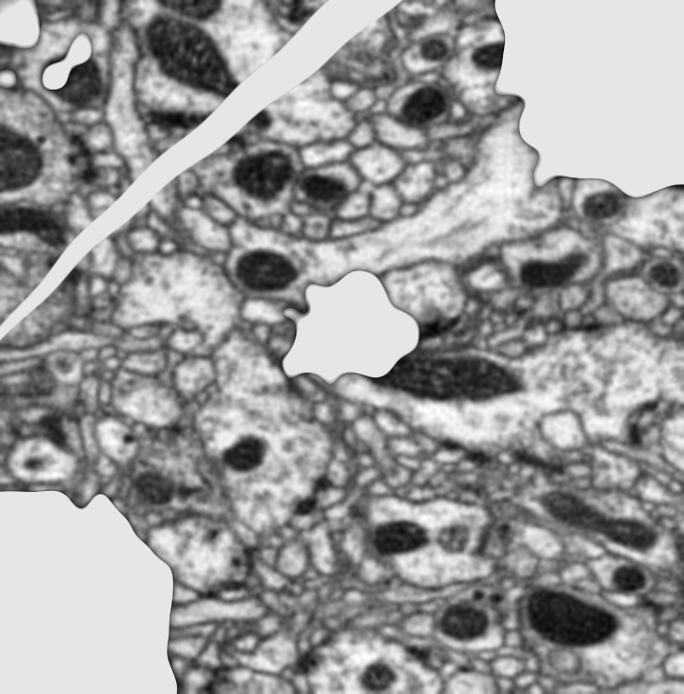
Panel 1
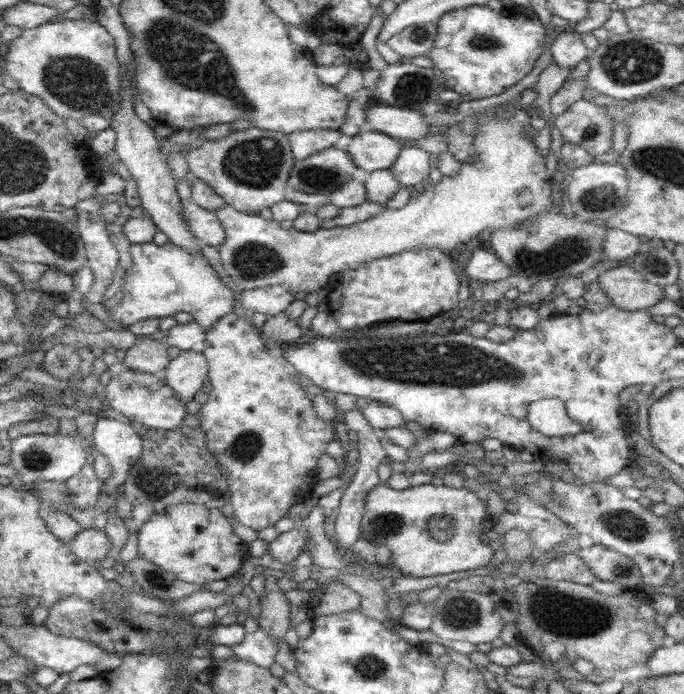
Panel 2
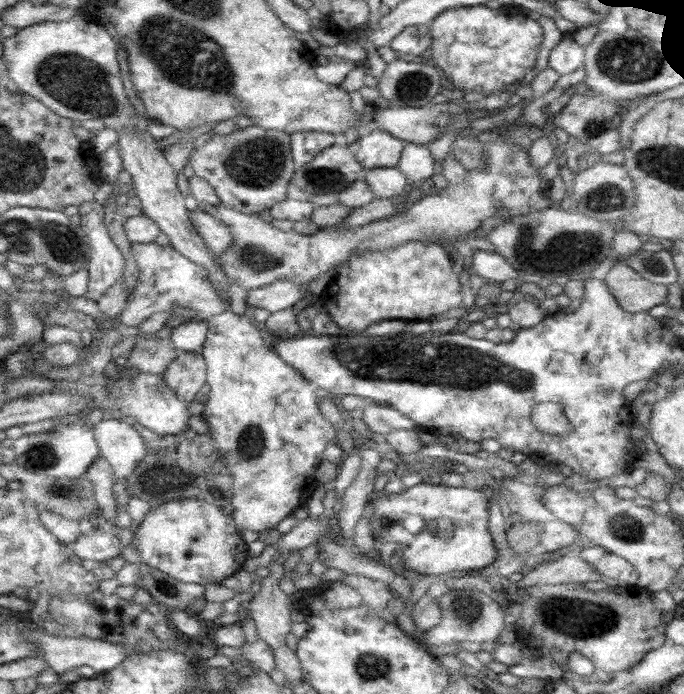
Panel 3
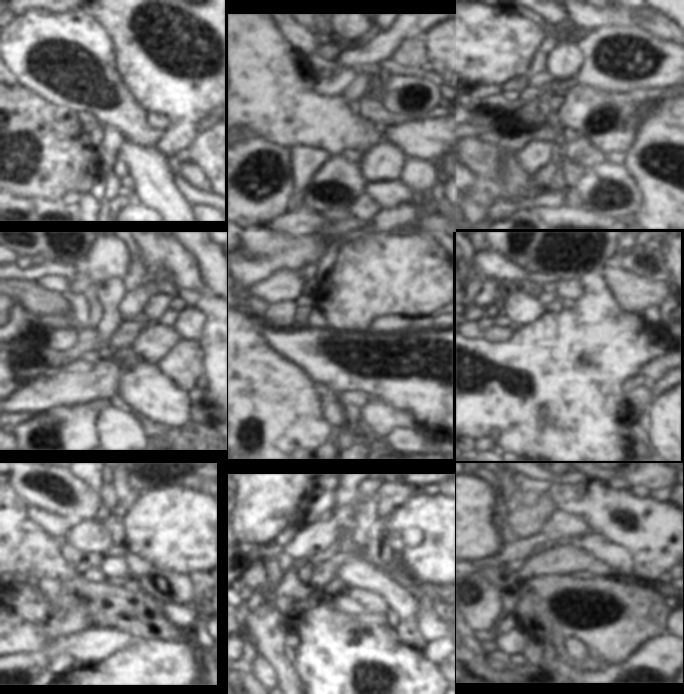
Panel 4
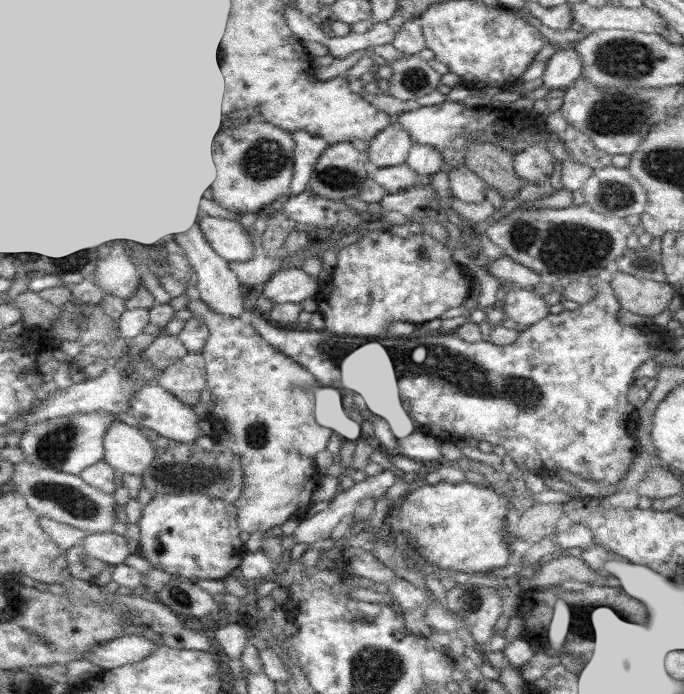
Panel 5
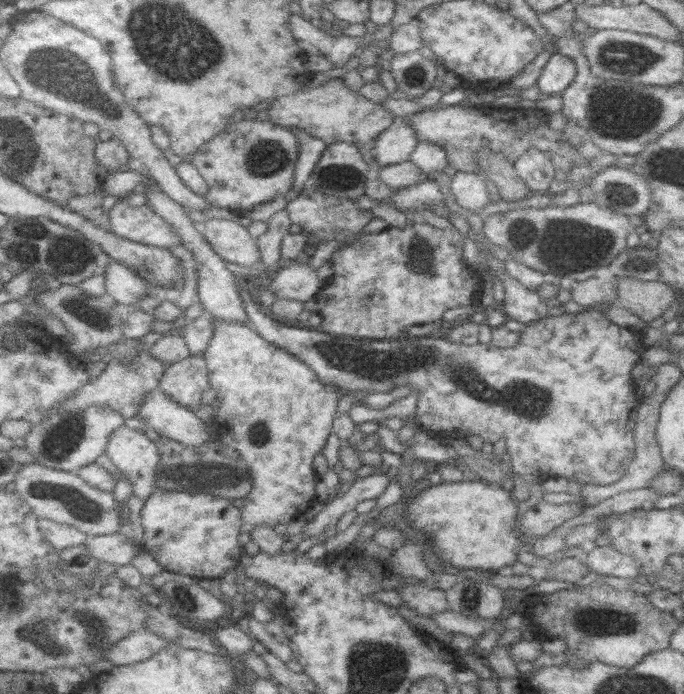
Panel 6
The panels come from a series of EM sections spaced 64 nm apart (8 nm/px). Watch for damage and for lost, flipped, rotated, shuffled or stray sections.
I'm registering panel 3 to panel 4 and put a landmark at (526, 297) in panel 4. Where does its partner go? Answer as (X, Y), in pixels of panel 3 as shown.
(529, 299)

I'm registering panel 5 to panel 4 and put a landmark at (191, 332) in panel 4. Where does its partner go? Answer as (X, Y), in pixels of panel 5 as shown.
(193, 345)

